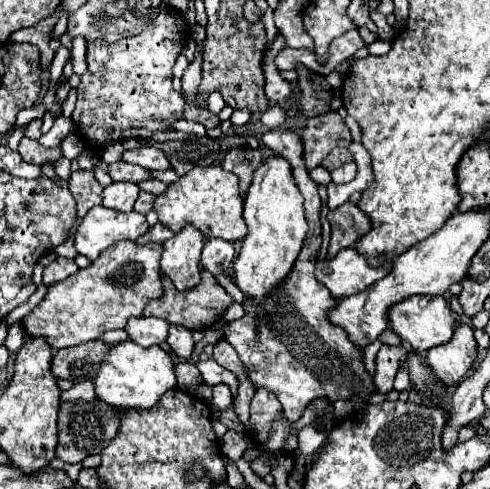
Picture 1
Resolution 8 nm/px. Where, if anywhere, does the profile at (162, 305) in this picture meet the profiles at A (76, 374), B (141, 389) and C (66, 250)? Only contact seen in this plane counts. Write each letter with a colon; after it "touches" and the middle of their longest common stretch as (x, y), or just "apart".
A: apart
B: apart
C: apart

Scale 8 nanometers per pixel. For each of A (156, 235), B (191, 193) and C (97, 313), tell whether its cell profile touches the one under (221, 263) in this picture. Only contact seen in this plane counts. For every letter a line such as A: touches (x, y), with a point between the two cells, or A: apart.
A: apart
B: touches (220, 237)
C: apart

